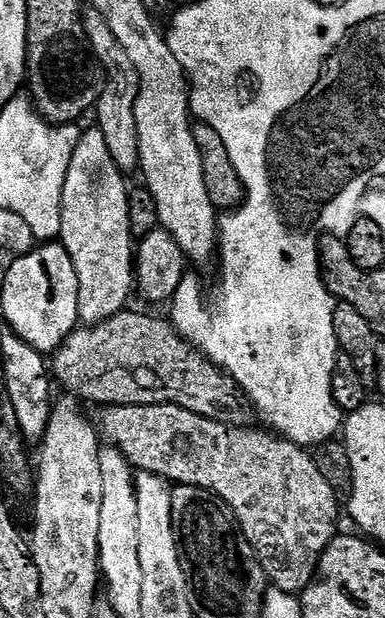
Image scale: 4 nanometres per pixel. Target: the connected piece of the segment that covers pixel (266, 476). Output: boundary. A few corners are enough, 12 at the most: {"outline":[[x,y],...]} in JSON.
{"outline":[[174,404],[102,407],[134,469],[231,506],[300,594],[339,498],[302,445]]}

